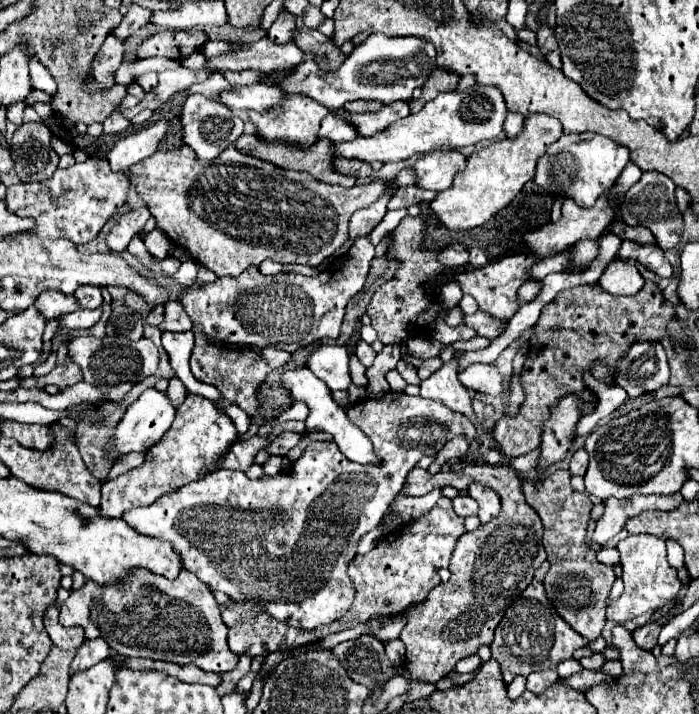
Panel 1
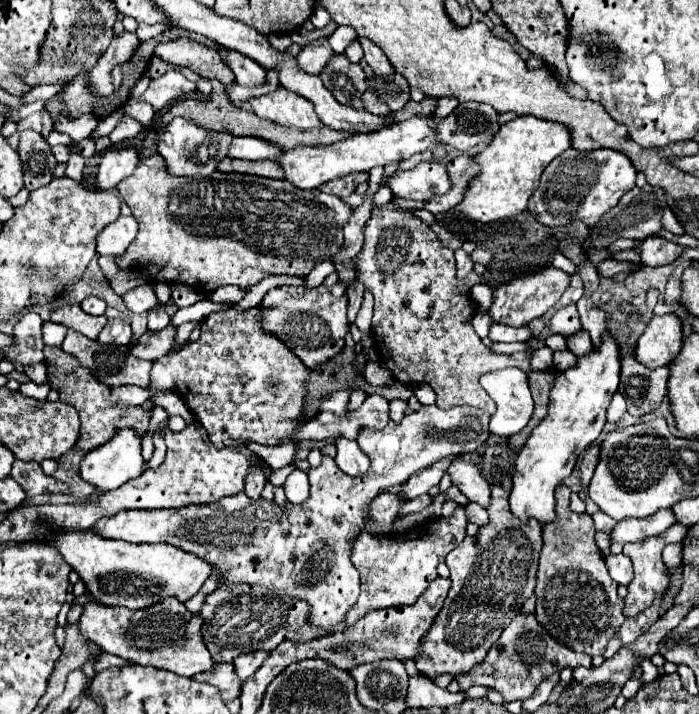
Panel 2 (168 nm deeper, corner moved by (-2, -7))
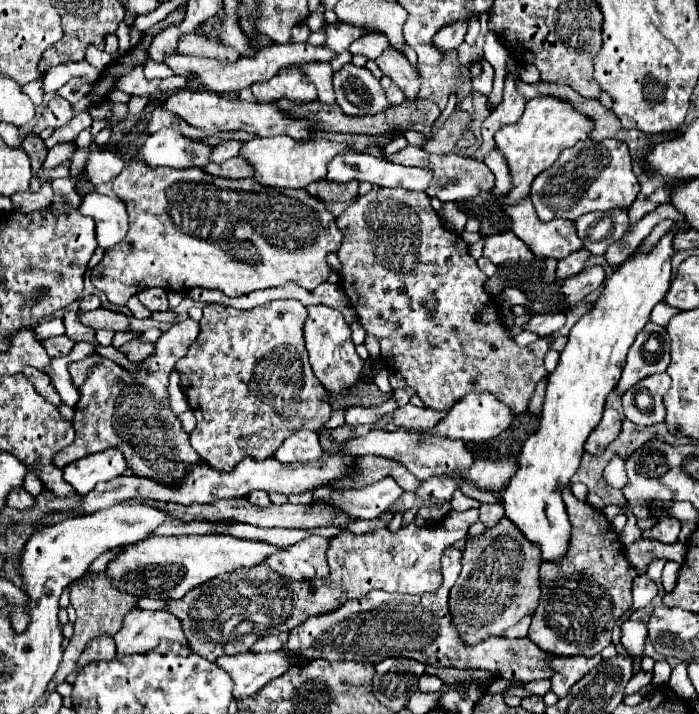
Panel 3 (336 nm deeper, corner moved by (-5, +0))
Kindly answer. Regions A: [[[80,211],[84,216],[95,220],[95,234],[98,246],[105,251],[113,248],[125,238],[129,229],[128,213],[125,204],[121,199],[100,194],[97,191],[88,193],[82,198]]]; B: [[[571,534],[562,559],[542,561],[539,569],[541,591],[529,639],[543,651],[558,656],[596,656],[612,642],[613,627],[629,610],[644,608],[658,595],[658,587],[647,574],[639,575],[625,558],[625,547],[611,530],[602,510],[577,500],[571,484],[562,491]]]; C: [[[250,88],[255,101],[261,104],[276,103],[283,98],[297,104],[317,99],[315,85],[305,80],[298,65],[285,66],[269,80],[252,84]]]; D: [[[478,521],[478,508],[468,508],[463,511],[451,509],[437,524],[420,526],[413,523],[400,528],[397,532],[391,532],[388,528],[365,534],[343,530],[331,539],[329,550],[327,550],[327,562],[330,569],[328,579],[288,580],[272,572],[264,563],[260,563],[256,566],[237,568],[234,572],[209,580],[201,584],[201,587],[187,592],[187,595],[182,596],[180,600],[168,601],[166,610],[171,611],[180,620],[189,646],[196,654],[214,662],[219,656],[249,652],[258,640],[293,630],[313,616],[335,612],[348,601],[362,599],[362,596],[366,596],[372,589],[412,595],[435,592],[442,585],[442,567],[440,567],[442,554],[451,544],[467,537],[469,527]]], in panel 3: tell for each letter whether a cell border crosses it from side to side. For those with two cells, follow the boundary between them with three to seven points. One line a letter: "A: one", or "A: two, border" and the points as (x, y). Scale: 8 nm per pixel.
A: one
B: two, border (638, 575), (631, 583), (632, 601), (629, 608)
C: one
D: one

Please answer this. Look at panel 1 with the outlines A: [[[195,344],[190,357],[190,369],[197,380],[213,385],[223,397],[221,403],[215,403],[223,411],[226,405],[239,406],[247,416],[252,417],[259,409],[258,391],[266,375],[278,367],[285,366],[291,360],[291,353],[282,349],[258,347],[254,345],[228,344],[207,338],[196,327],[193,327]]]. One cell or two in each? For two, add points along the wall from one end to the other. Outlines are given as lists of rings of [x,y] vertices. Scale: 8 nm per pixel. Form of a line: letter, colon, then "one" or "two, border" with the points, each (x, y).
A: one

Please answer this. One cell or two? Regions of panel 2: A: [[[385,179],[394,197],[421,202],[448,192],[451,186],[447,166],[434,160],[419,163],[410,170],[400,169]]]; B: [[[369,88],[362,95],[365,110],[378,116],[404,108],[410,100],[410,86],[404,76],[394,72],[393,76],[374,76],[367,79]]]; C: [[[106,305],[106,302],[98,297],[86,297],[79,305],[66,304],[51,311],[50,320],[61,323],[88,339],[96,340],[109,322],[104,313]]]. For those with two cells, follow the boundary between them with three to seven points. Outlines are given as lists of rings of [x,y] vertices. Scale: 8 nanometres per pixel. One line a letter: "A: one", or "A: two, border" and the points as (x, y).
A: one
B: two, border (369, 88), (381, 99), (391, 111)
C: two, border (80, 304), (79, 306), (89, 314), (104, 315)

